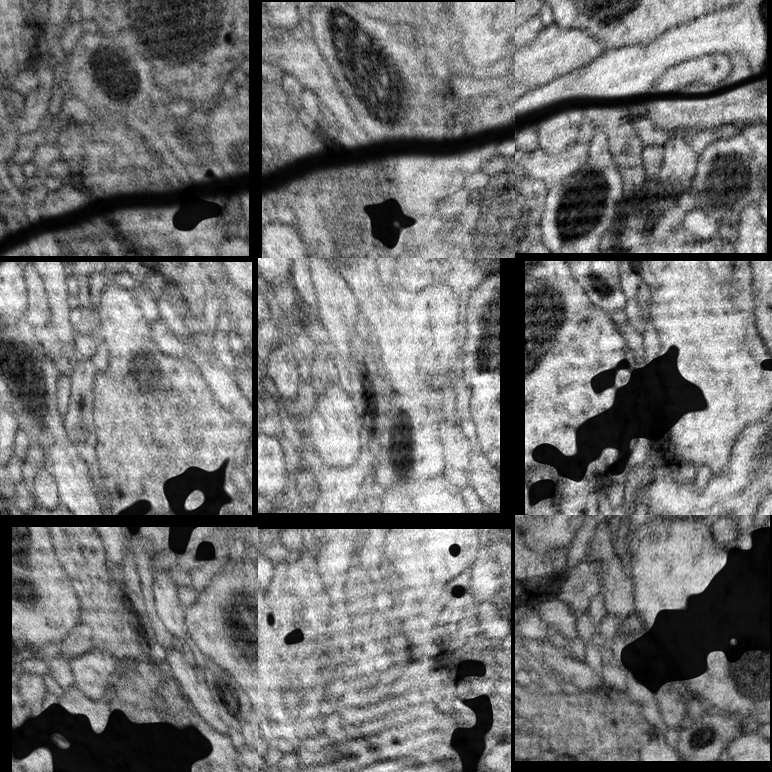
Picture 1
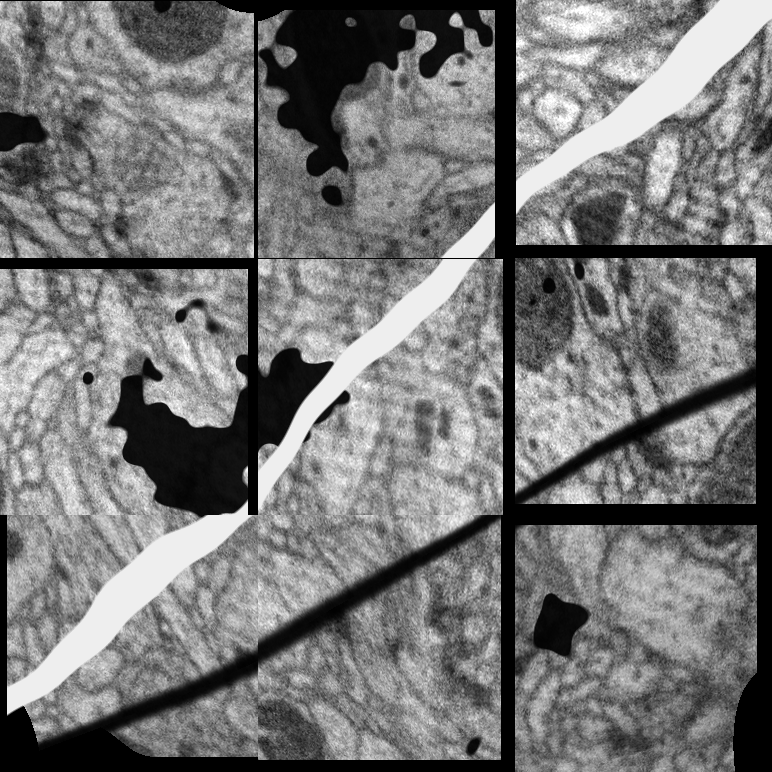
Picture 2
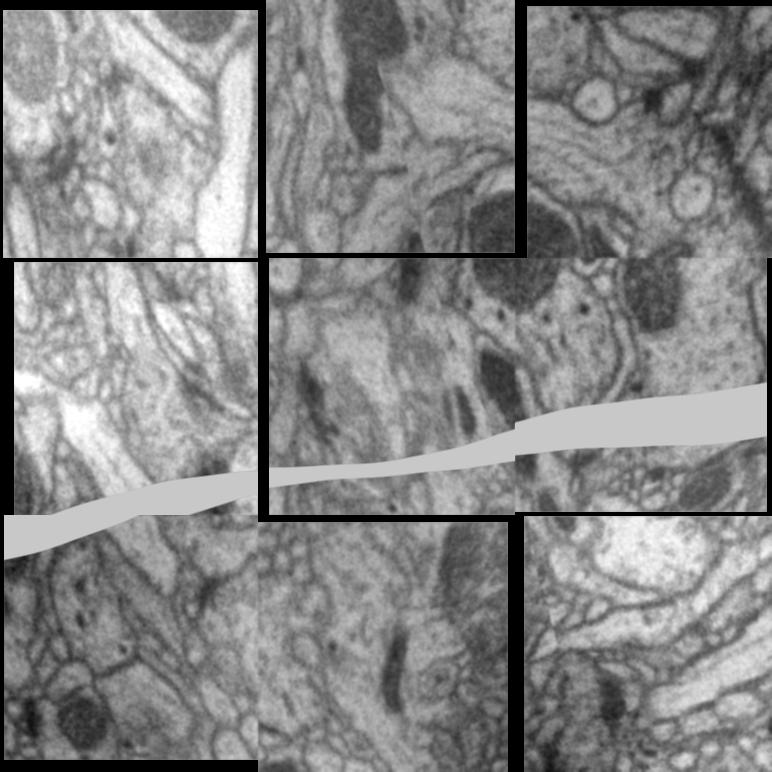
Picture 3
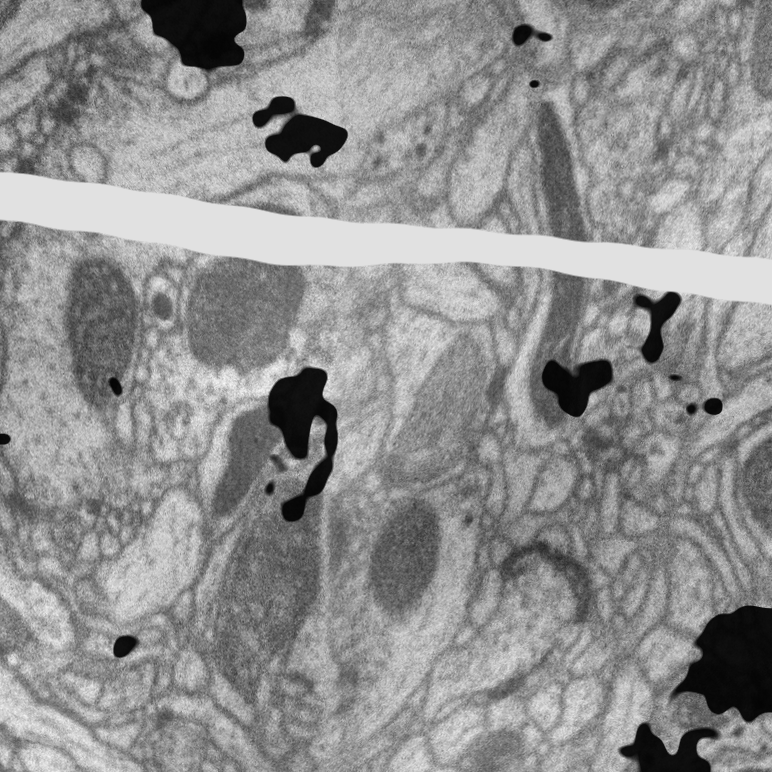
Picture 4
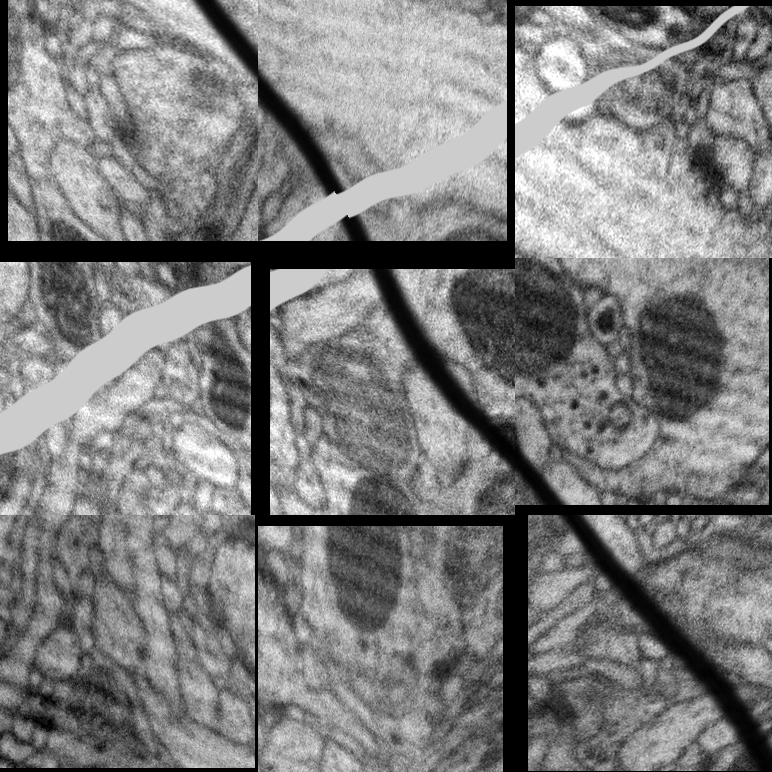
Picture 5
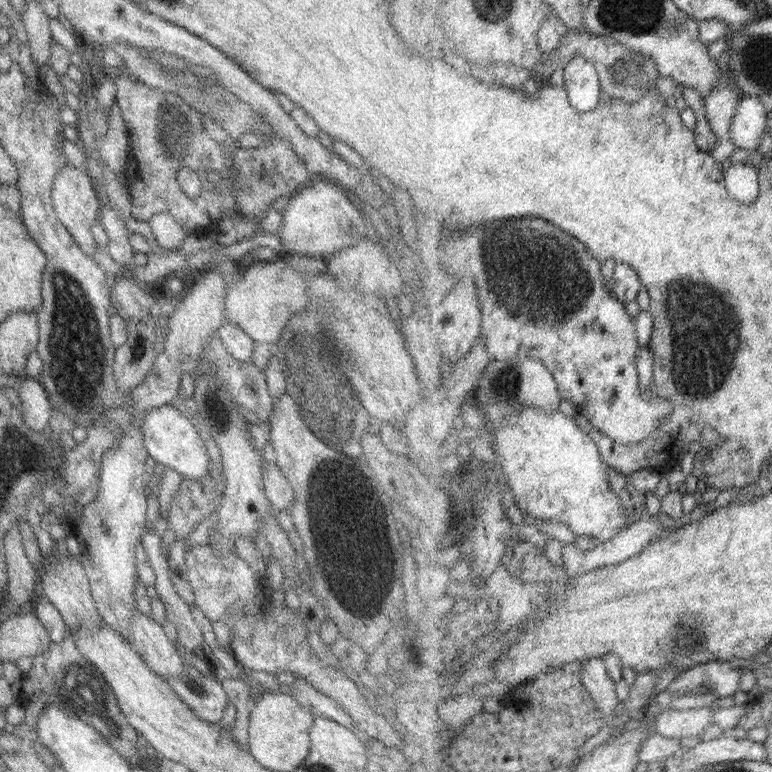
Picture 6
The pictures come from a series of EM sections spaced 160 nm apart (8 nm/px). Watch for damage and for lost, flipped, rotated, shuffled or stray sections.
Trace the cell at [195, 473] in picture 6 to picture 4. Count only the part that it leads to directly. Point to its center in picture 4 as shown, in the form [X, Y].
[557, 482]

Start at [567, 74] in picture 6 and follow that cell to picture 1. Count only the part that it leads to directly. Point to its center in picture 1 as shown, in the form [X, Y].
[559, 128]

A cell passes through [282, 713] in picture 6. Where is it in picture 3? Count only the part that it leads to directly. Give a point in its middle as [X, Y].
[327, 768]

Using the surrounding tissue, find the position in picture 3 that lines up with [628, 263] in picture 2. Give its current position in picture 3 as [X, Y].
[643, 228]

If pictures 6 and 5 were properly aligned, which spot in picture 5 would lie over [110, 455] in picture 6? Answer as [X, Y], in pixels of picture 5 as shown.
[127, 460]

